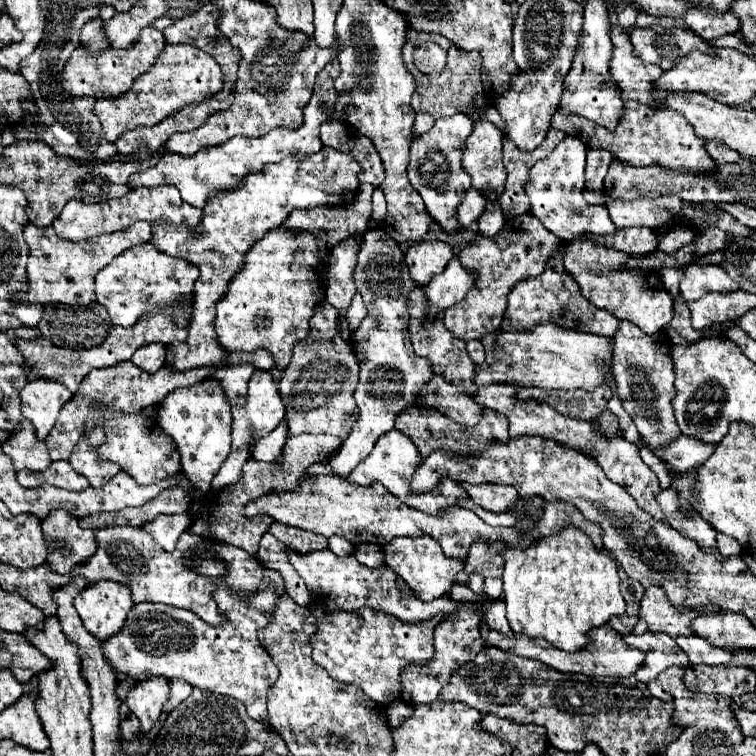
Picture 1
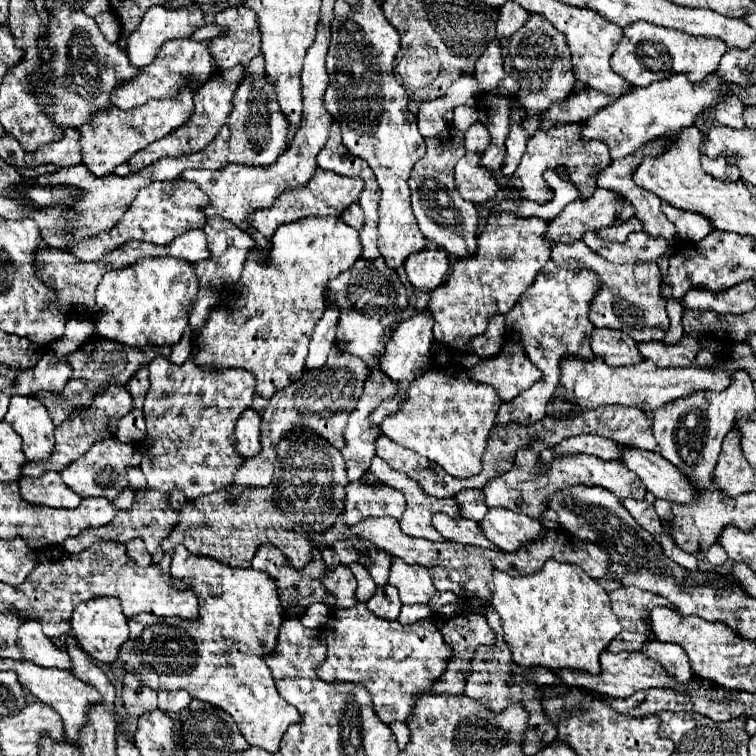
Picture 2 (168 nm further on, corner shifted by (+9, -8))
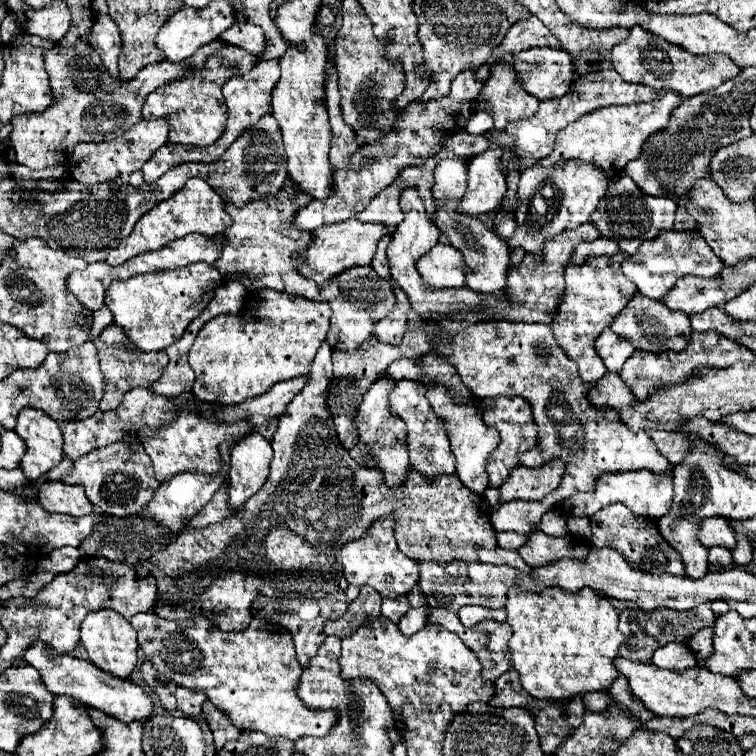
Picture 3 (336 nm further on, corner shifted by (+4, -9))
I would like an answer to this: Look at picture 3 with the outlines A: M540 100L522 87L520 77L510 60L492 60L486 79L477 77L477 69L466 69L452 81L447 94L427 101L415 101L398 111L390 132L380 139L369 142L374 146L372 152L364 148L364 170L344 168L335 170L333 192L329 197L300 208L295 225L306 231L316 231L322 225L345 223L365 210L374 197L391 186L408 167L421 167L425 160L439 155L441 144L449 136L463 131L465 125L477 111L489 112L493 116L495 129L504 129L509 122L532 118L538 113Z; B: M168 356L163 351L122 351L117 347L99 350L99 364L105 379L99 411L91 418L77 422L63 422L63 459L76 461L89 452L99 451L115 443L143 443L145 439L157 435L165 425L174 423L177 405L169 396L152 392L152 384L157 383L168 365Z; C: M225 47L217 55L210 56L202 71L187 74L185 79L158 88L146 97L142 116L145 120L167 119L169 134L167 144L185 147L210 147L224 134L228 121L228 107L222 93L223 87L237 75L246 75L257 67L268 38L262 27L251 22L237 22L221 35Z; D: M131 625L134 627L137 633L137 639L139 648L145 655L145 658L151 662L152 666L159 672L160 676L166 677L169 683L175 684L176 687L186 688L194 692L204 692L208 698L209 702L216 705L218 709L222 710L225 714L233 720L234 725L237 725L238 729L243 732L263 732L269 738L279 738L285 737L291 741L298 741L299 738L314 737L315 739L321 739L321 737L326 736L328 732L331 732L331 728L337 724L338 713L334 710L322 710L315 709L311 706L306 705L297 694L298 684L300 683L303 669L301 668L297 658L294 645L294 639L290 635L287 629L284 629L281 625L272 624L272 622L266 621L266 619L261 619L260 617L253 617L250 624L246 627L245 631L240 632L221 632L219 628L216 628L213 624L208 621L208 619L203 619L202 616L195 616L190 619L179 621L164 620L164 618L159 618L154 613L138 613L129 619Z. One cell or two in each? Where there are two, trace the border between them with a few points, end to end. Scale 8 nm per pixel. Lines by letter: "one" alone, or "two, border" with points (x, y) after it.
A: two, border (483, 79), (483, 86), (476, 100), (477, 110)
B: two, border (150, 389), (141, 386), (134, 387), (122, 397), (122, 400), (114, 409), (99, 411)
C: two, border (225, 43), (238, 45), (258, 55)
D: one

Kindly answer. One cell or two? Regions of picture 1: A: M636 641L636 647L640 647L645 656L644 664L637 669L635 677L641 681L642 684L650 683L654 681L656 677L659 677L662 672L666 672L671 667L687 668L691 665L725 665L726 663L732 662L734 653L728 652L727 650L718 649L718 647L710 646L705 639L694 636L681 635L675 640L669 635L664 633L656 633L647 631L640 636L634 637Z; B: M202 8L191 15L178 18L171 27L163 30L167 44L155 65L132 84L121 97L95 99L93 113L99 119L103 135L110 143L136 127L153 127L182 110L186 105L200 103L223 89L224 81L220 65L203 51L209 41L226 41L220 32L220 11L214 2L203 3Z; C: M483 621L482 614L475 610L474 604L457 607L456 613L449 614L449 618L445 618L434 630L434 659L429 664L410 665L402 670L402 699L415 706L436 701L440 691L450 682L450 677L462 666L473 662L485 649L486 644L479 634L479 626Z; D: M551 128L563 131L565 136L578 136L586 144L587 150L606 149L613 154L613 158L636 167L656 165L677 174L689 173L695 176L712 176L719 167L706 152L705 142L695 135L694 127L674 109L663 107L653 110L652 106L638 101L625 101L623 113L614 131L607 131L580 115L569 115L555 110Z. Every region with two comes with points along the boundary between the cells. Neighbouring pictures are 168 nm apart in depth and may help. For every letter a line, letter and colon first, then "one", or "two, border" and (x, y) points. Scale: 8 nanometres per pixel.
A: two, border (675, 639), (675, 643), (687, 655), (691, 664)
B: two, border (167, 44), (186, 43), (193, 44), (202, 49)
C: one
D: one

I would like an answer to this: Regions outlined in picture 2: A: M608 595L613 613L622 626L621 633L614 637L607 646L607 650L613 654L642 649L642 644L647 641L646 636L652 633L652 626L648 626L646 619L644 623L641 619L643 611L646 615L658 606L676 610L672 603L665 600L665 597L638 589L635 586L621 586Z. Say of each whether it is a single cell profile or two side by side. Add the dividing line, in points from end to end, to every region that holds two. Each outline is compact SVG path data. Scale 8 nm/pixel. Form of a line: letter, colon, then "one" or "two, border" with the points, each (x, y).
A: one

